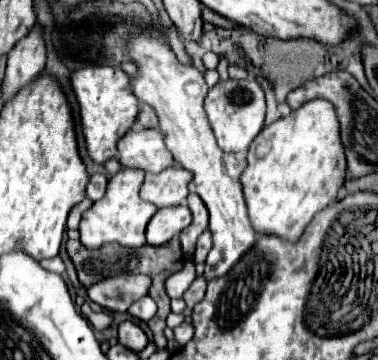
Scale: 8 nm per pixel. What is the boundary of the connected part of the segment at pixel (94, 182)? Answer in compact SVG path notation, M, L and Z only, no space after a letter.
M93 174L89 180L89 186L87 186L87 198L91 198L93 202L103 198L105 188L107 188L107 176L105 174Z

